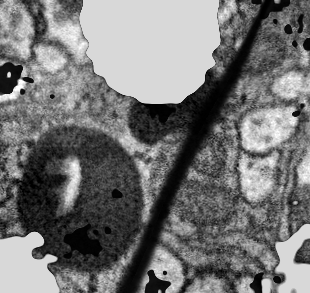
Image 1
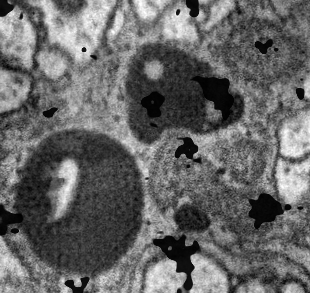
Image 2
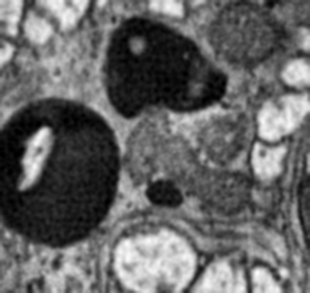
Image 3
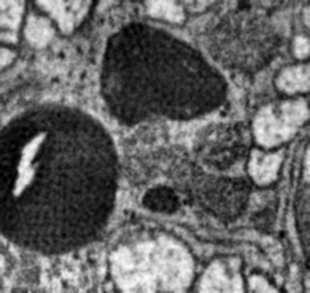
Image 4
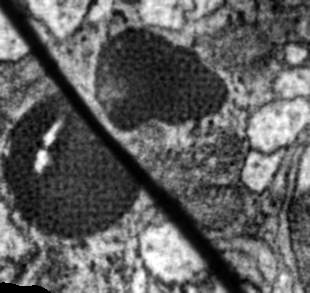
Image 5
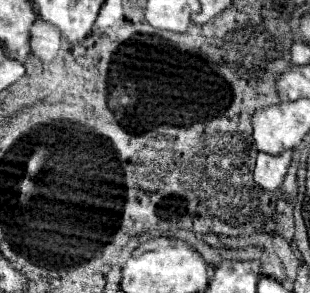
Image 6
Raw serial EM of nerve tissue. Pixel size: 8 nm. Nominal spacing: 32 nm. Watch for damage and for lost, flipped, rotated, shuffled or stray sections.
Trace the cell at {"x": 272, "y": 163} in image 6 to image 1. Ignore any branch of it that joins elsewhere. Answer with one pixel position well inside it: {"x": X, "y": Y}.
{"x": 259, "y": 176}

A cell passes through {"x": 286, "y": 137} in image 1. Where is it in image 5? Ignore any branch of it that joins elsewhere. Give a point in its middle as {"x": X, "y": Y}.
{"x": 276, "y": 125}

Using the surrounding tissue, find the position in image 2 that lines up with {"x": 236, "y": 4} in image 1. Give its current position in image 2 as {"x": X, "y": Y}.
{"x": 234, "y": 1}

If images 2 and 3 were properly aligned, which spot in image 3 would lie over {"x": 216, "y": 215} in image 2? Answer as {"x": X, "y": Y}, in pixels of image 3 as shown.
{"x": 190, "y": 194}

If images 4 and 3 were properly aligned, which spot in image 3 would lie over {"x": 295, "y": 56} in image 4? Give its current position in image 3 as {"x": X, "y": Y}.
{"x": 296, "y": 48}

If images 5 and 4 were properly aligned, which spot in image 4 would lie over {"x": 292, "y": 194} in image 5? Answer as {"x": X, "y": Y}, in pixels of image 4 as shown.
{"x": 296, "y": 186}

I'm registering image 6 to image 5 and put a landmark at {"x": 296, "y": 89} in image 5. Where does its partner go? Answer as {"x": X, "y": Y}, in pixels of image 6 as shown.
{"x": 302, "y": 91}

